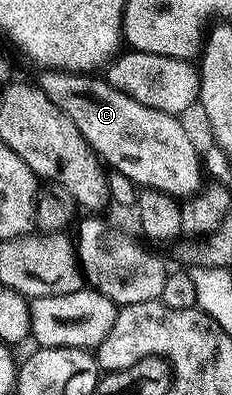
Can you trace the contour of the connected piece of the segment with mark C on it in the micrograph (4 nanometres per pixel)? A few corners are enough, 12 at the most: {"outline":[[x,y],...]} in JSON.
{"outline":[[57,71],[40,91],[138,188],[202,182],[178,116],[104,78]]}

